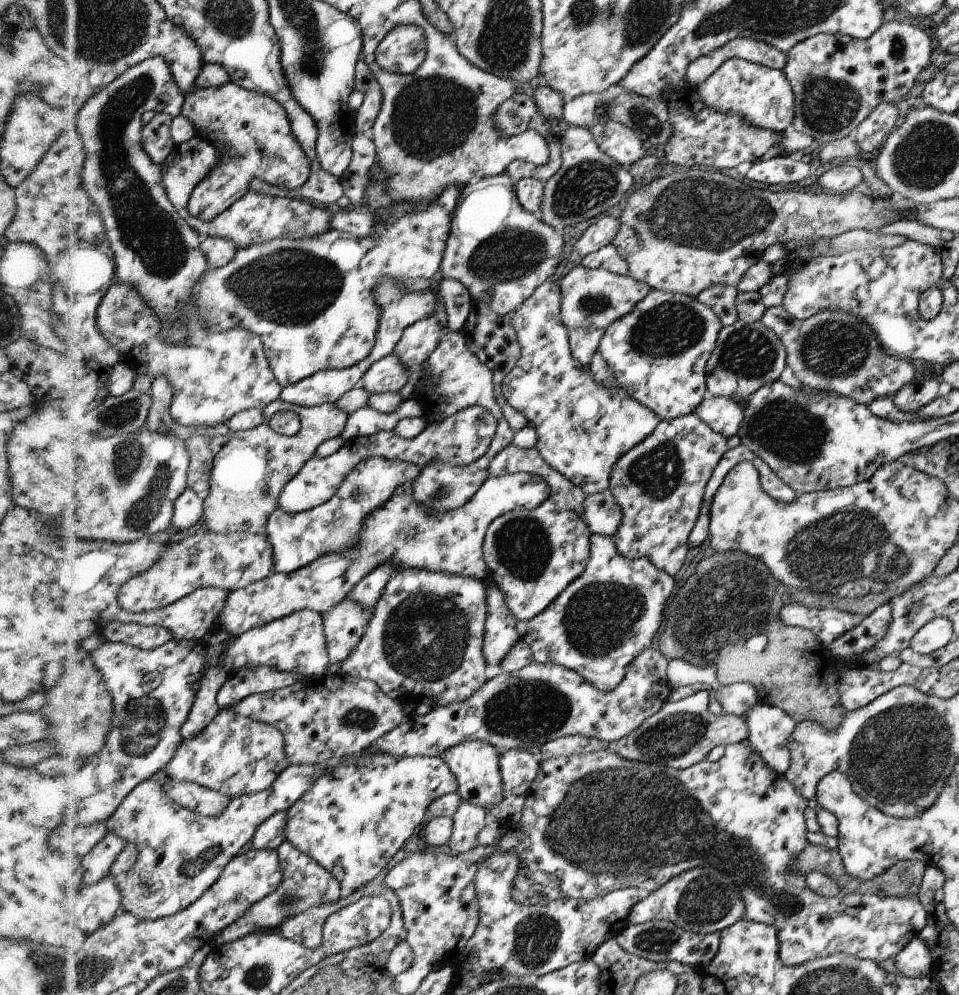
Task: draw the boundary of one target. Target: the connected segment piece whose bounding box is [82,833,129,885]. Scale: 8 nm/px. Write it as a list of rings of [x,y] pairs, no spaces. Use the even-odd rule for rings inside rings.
[[[109,833],[91,853],[82,857],[85,884],[94,885],[110,875],[113,863],[127,846],[128,840],[116,833]]]

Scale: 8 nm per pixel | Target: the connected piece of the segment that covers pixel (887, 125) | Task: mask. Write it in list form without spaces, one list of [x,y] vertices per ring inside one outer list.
[[[880,102],[853,131],[853,140],[858,144],[859,152],[877,150],[897,120],[897,104]]]

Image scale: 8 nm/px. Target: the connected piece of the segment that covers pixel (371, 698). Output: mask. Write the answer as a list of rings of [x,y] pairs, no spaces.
[[[341,672],[305,677],[278,691],[255,693],[231,708],[279,728],[285,735],[286,753],[293,765],[317,765],[359,755],[406,719],[401,704],[390,699],[376,683],[347,679]]]

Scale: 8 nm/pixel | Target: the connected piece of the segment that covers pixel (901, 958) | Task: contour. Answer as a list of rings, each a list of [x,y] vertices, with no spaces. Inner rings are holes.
[[[919,936],[909,941],[899,953],[893,957],[893,964],[899,975],[919,978],[933,974],[933,960],[929,949]]]

